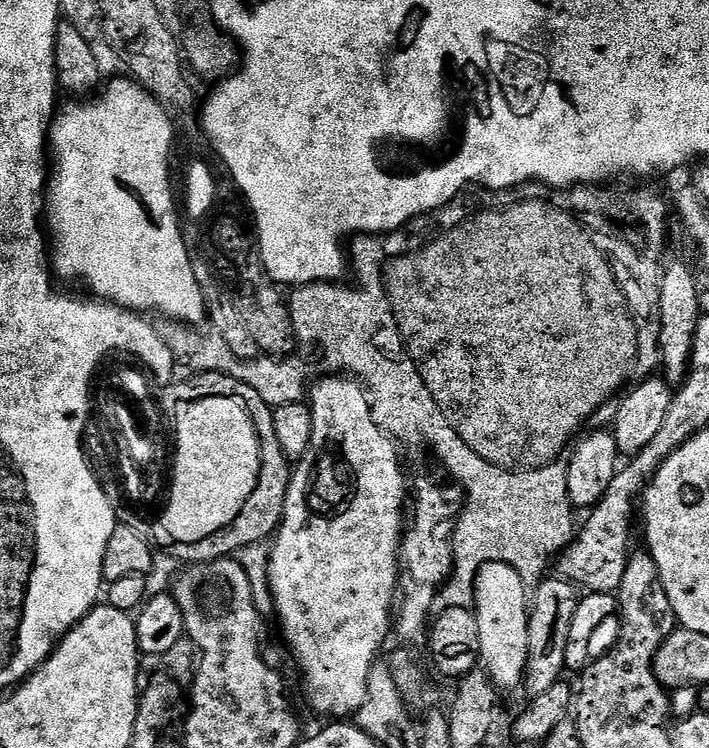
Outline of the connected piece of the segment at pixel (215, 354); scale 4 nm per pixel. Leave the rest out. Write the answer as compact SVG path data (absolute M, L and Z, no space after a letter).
M167 318L159 319L155 323L155 332L174 355L173 383L188 381L190 378L204 372L230 373L232 377L246 382L251 389L257 391L260 398L271 408L301 403L305 399L310 380L300 380L300 362L297 362L295 357L239 358L232 352L230 346L226 344L226 340L217 331L200 331L204 330Z

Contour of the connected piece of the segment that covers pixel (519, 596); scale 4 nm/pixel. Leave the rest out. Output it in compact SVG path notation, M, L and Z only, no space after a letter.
M490 562L478 570L476 579L476 602L474 605L478 634L480 635L480 658L483 667L497 689L519 689L524 682L528 661L528 613L530 592L525 588L518 570L502 562Z

